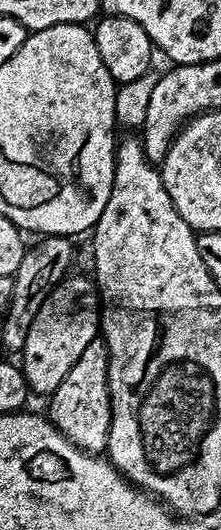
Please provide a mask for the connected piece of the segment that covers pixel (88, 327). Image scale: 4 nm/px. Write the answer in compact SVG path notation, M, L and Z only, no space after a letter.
M66 276L60 285L54 285L47 295L31 331L27 331L27 343L19 353L19 364L34 394L48 395L63 383L67 371L77 360L87 343L98 340L101 323L101 305L96 284L85 277Z

